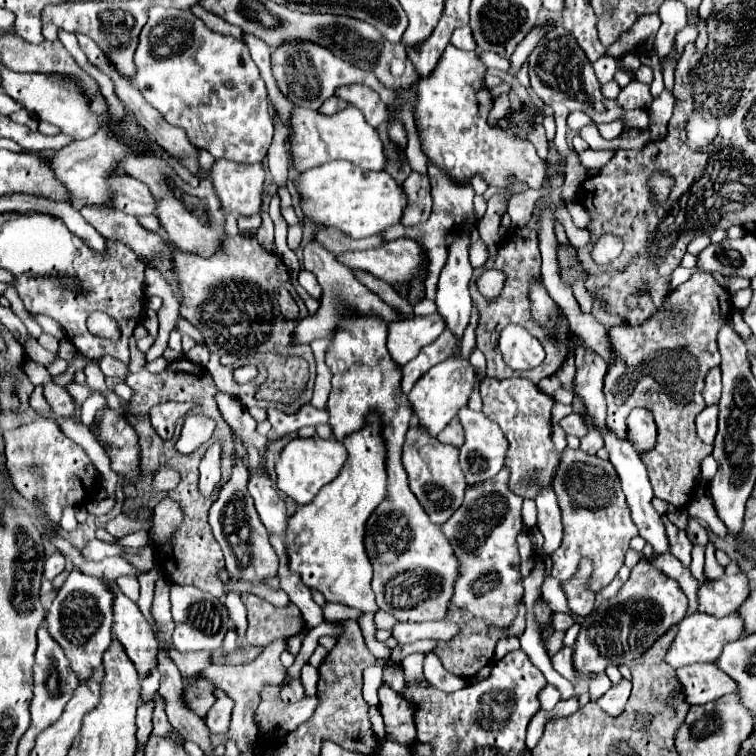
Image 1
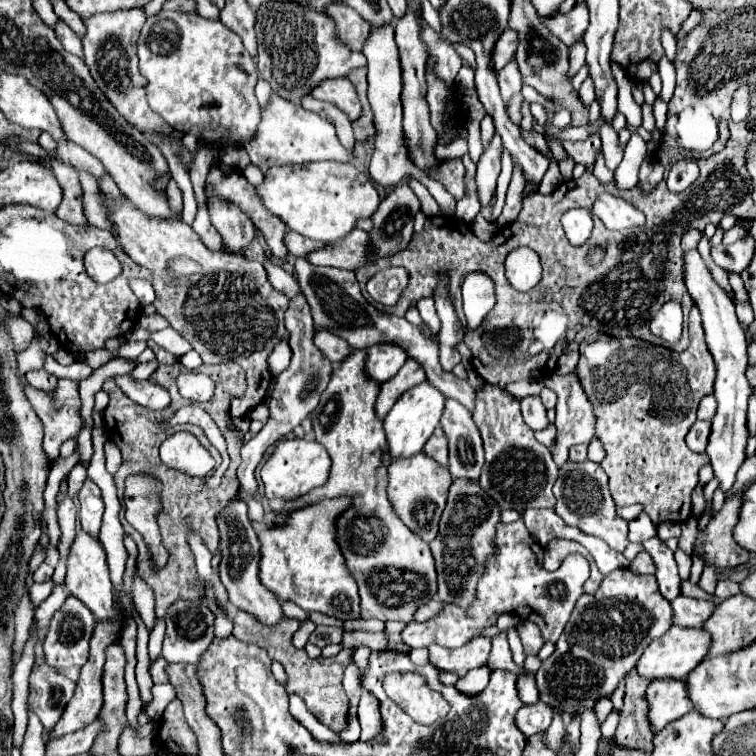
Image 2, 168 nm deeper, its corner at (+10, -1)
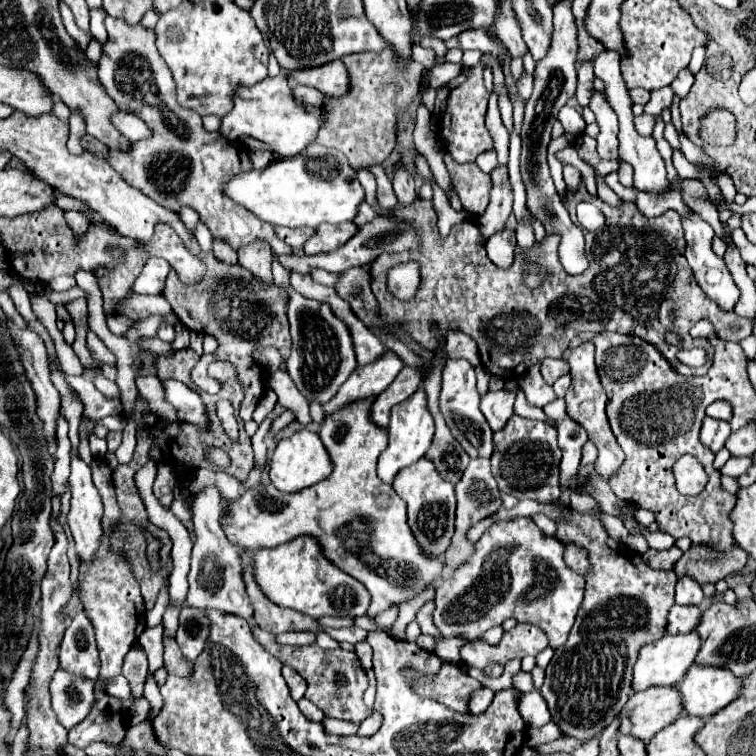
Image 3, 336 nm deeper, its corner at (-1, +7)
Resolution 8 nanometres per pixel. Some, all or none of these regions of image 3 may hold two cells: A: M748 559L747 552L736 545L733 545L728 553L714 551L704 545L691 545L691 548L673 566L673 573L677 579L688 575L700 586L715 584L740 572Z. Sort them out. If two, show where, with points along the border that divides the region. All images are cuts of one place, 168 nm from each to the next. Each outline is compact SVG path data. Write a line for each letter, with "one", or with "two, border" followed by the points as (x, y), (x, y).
A: one

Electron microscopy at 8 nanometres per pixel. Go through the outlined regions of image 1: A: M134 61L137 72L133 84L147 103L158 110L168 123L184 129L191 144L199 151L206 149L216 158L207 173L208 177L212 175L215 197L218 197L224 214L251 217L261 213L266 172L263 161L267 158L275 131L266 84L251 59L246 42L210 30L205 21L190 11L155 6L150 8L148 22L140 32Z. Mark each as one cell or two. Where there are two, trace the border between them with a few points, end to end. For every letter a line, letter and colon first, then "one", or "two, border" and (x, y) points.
A: two, border (216, 160), (223, 157), (242, 163), (262, 162)

